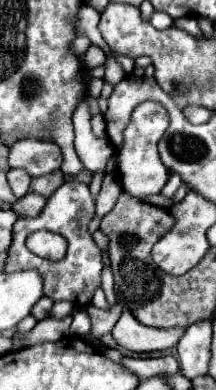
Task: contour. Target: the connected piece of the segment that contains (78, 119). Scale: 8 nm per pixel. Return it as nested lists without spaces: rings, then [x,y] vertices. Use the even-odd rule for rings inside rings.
[[[86,97],[80,101],[80,107],[76,107],[72,121],[74,121],[74,135],[76,135],[74,147],[80,161],[90,173],[106,173],[106,165],[114,155],[114,147],[106,137],[104,139],[94,137],[90,129],[90,113],[86,105]]]

